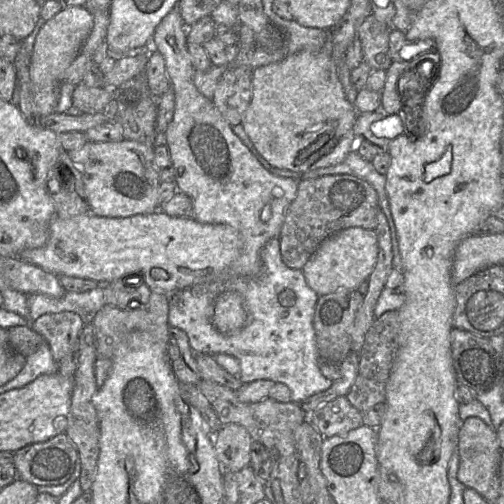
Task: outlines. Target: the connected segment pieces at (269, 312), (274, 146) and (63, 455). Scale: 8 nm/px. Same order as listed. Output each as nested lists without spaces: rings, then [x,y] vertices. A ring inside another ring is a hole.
[[[270,239],[260,251],[261,271],[253,277],[238,276],[229,278],[225,283],[199,283],[188,289],[177,291],[169,296],[168,322],[170,327],[183,330],[189,340],[192,351],[208,355],[228,354],[240,364],[239,380],[247,384],[256,380],[270,380],[282,383],[290,390],[290,401],[301,404],[306,399],[330,388],[333,381],[327,379],[319,369],[319,353],[316,345],[313,319],[319,295],[305,281],[303,272],[285,265],[281,257],[280,239]],[[226,291],[239,293],[244,301],[247,322],[235,334],[220,333],[212,324],[216,297]]]
[[[300,51],[280,62],[253,70],[252,97],[242,125],[258,153],[272,166],[299,174],[342,163],[354,149],[354,125],[359,113],[343,90],[338,65],[325,51]]]
[[[65,433],[13,453],[17,477],[36,486],[65,483],[73,474],[78,460],[77,449]]]

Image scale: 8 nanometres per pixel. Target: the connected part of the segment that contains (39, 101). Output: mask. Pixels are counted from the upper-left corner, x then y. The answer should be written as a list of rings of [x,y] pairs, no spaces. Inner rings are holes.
[[[84,6],[62,9],[46,21],[38,33],[30,62],[30,80],[34,103],[40,115],[55,112],[64,73],[78,55],[93,28],[93,16]]]

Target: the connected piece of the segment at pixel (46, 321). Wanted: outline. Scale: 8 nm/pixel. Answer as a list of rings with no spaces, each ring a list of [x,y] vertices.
[[[74,312],[45,314],[30,322],[30,327],[48,343],[56,363],[79,341],[85,322]]]

